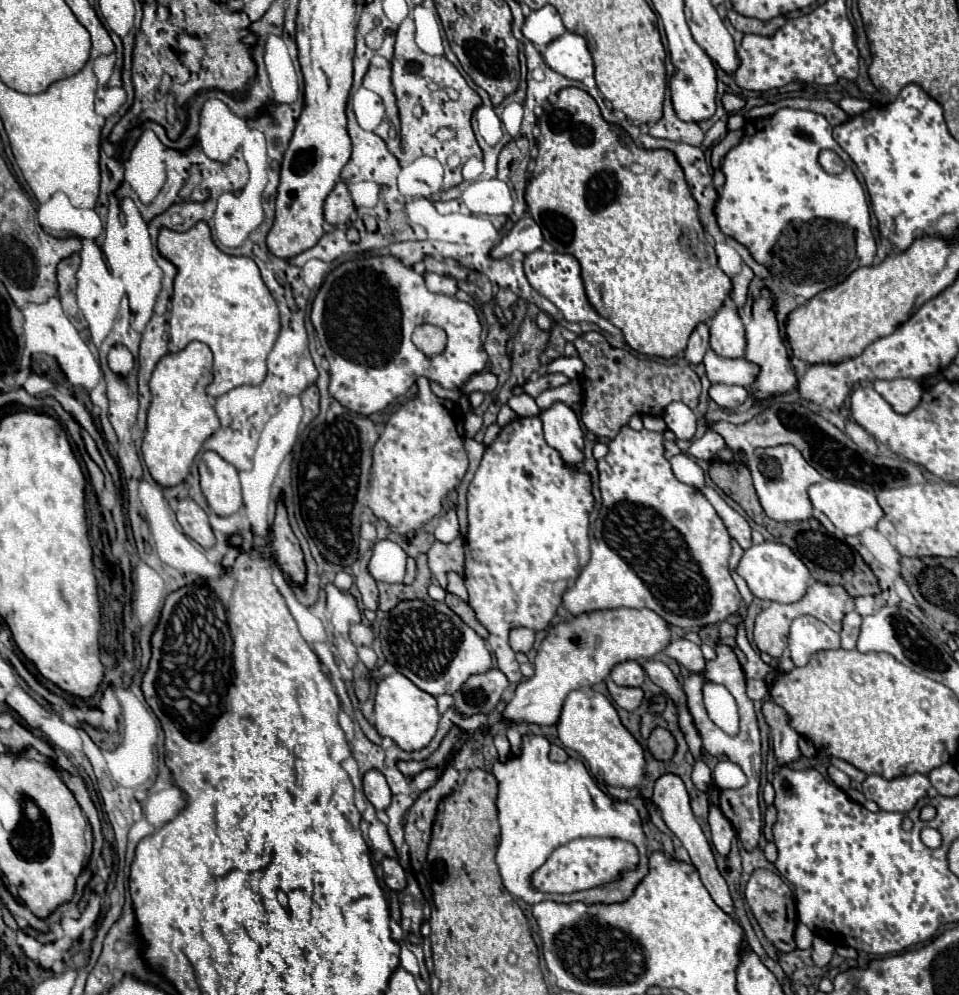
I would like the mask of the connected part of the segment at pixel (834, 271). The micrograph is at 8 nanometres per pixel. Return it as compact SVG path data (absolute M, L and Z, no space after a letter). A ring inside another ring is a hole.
M780 109L772 117L748 121L744 125L744 139L726 153L722 171L726 175L726 183L718 193L714 209L720 229L746 245L758 263L766 267L772 263L776 277L790 293L812 299L816 293L842 283L854 269L872 263L876 243L870 229L870 209L864 189L852 171L852 159L834 141L832 127L822 115L798 109ZM822 149L838 151L846 161L846 169L840 175L830 175L820 167L818 153Z

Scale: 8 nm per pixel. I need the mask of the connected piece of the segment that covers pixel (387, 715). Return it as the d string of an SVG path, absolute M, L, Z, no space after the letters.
M402 673L388 675L380 681L376 703L374 703L374 725L382 737L392 737L404 751L416 751L426 747L438 729L438 707L436 697L418 689L408 677Z

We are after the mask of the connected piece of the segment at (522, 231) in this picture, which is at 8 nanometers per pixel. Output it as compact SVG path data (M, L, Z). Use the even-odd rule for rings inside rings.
M524 215L522 219L516 221L516 225L510 229L510 233L506 233L502 237L502 241L490 251L492 259L504 259L510 257L514 251L522 251L524 255L540 249L540 245L544 243L542 231L538 229L538 225L534 223L534 219L530 215Z

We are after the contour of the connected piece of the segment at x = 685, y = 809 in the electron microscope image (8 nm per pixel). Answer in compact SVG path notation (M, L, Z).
M662 775L662 777L656 781L654 795L652 795L652 803L654 803L656 809L660 809L662 819L666 821L668 829L670 829L670 831L684 843L684 847L688 849L690 859L692 859L694 867L698 869L700 879L702 879L702 883L706 885L706 889L710 891L710 895L712 895L712 899L716 901L716 905L718 905L720 909L724 909L726 913L732 915L734 909L732 909L732 899L730 899L726 881L724 881L724 877L720 875L720 871L718 871L718 867L716 867L716 861L714 861L714 855L712 855L712 849L710 849L710 843L706 841L706 837L704 837L704 833L702 833L702 829L700 829L700 825L698 825L698 821L696 821L696 817L694 817L694 813L692 813L692 809L690 809L690 799L688 799L688 793L686 793L686 787L684 787L682 779L676 777L676 775Z

